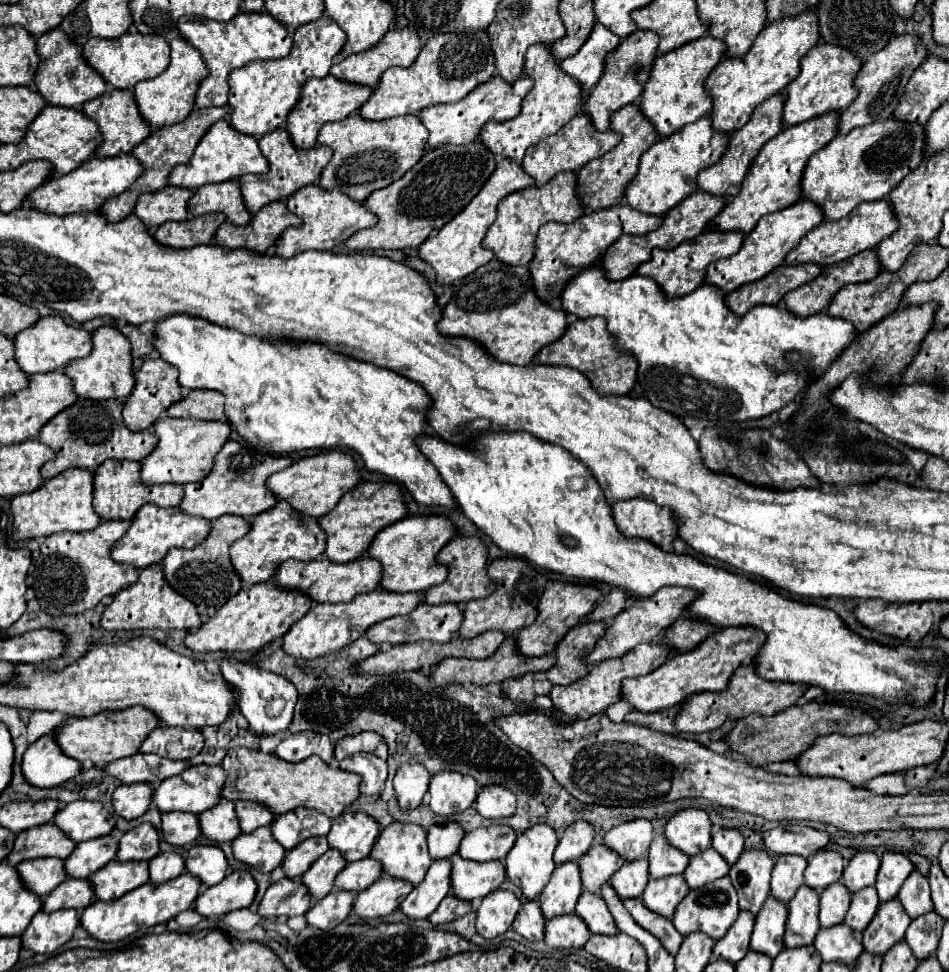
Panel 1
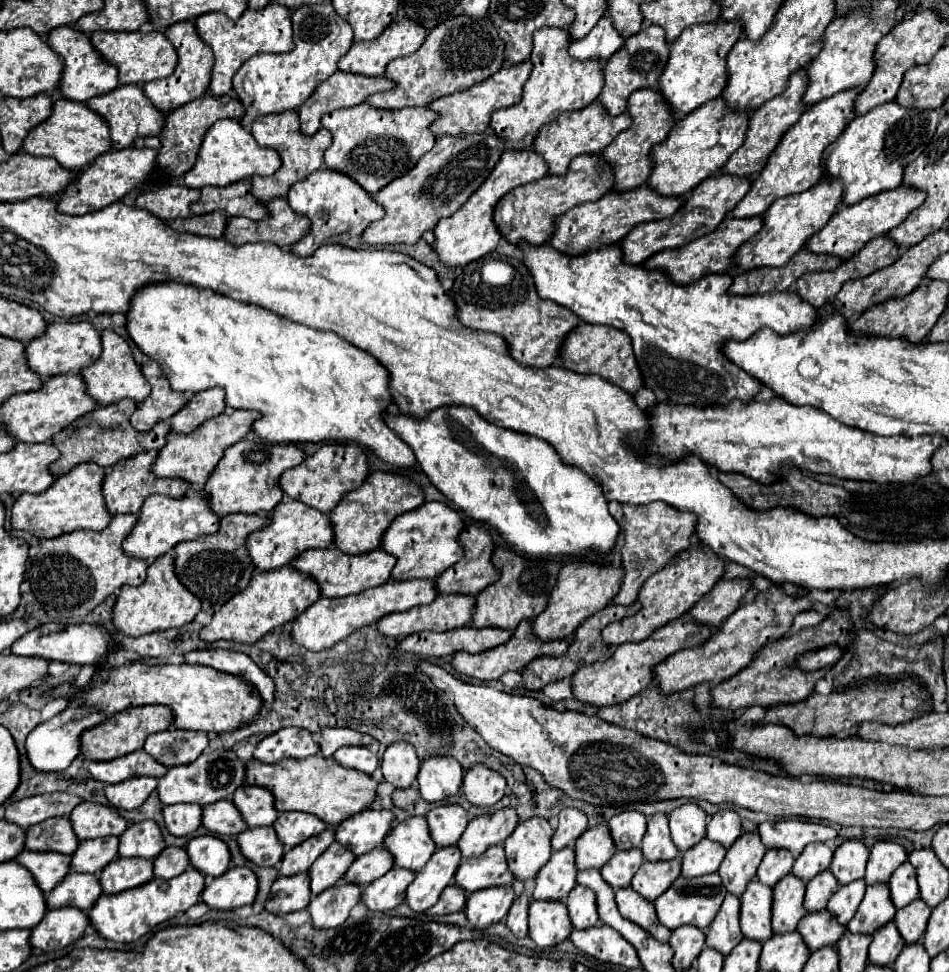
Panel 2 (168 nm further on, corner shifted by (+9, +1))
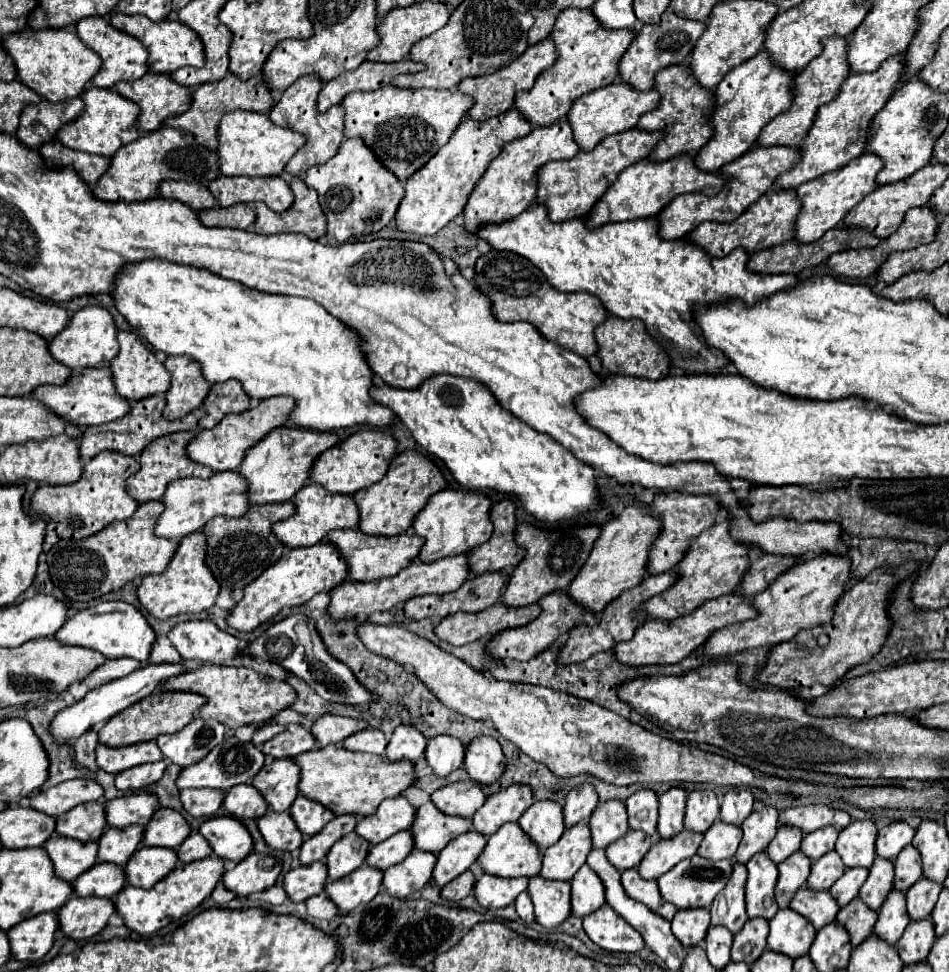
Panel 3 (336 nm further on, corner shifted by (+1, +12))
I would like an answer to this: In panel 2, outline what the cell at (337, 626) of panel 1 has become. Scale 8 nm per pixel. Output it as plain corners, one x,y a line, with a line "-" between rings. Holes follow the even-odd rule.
389,580
377,588
369,588
365,592
359,592
355,596
345,598
319,598
315,604
311,604
291,626
291,638
295,638
297,646
303,646
307,650
319,652
325,648
331,648
335,642
347,638
353,630
361,626
375,624
379,618
393,614
393,612
405,612
407,608
431,604
435,600
437,592
433,582
429,580
407,580
407,582
395,582

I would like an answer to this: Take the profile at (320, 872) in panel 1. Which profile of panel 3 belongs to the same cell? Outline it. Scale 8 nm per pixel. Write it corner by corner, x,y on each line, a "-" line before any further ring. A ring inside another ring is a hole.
351,833
339,839
339,843
335,843
335,847
331,849
331,855
327,855
329,879
335,881
353,873
357,867
361,867
367,853
369,853
369,843
361,835

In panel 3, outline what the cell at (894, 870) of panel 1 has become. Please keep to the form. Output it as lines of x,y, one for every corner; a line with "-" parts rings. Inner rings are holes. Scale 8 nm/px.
893,821
891,825
879,829
877,835
877,855
889,861
895,861
905,845
911,843
915,829
911,829
905,821

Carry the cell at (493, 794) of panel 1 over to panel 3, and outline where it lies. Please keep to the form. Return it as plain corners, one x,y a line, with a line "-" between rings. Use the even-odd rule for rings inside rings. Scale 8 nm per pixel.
479,737
467,745
463,765
473,781
479,785
489,785
503,775
505,755
495,739

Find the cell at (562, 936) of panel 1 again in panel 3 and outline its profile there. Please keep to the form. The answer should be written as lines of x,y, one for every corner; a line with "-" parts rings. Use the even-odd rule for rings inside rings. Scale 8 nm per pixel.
541,875
529,879
529,897
535,907
535,921
545,929
553,929
561,925
569,915
569,883
567,881
549,881
541,879

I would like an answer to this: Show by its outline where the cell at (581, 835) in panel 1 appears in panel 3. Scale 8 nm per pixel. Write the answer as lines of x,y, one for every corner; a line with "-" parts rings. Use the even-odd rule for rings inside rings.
583,783
575,789
571,789
565,797
565,807
563,807
565,827
573,827
579,821
589,821
593,809
597,805
599,805
597,791
591,783

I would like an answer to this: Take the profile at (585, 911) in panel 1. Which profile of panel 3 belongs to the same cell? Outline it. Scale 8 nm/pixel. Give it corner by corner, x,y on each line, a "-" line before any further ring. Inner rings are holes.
583,865
571,881
571,913
575,917
587,917
605,903
605,887
597,873

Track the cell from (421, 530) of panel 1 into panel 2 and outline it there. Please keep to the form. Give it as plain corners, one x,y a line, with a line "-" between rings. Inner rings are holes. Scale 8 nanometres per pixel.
425,502
417,510
397,516
381,540
381,548
397,558
397,564
391,570
391,580
435,580
463,556
457,542
461,530
461,516
443,502

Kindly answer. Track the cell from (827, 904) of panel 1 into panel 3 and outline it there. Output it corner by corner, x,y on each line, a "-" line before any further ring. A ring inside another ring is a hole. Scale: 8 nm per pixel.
829,851
827,855
823,855
821,859
817,859
811,867
811,875
807,879
807,887
809,889
829,889
845,871
845,865
841,861
841,857
835,851

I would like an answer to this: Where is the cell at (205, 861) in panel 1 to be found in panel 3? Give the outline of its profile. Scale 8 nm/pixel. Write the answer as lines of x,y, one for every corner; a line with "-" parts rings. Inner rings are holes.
211,817
199,831
221,859
239,863
253,851
253,839
247,827
235,817

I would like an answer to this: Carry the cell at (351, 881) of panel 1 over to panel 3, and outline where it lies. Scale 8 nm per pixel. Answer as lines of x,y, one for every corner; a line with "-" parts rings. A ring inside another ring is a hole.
405,829
405,831
395,833
393,837
385,839
383,843
373,845
367,859
365,859
365,863
367,865
371,865
371,863
387,863
387,865
371,865
371,867
379,867
381,871
385,871
387,867
401,863
411,853
413,847
415,847
415,843
411,843
411,831

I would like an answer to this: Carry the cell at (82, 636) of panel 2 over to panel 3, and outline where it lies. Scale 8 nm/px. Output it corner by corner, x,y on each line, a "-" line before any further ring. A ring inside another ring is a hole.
125,601
97,603
93,607
87,607
75,615
71,615
55,637
59,643
95,649
95,651
103,653
107,659
131,657
131,659
137,659
141,663
149,663
151,647
157,639
155,631
151,629
151,625
143,617
143,613

